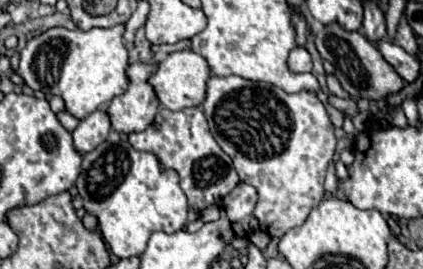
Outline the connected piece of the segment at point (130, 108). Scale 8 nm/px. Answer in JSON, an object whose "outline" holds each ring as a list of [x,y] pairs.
{"outline":[[[135,63],[129,65],[129,89],[115,97],[109,107],[107,115],[111,119],[111,129],[117,133],[137,133],[143,131],[155,117],[159,101],[147,83],[149,75],[155,71],[155,65]]]}

